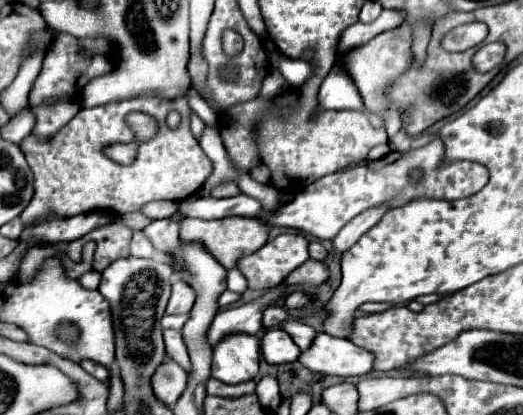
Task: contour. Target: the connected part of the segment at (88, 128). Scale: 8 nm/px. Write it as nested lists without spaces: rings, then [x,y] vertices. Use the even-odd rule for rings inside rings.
[[[140,96],[134,100],[122,100],[116,104],[104,104],[96,108],[82,108],[54,138],[42,142],[38,138],[26,138],[20,148],[26,154],[30,170],[34,174],[32,204],[24,208],[20,220],[24,228],[40,224],[48,214],[74,216],[96,210],[112,210],[116,214],[136,212],[150,200],[174,200],[180,202],[198,192],[210,176],[210,158],[200,148],[190,128],[190,106],[182,98],[180,102],[156,100],[154,96]],[[132,110],[154,116],[160,124],[158,134],[138,146],[138,156],[130,166],[120,166],[102,154],[102,148],[116,142],[130,142],[130,128],[124,116]],[[178,110],[182,114],[180,126],[170,128],[166,124],[168,112]]]

